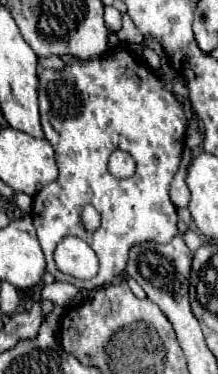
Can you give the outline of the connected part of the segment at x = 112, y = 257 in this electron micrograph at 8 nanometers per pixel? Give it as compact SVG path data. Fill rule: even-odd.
M124 43L110 49L106 55L88 61L72 57L62 71L44 71L44 87L38 87L38 99L40 99L40 121L42 121L44 137L54 147L56 163L60 169L58 179L46 185L38 195L34 195L34 203L32 203L32 219L34 219L40 247L46 257L46 271L52 273L56 281L72 283L78 289L98 289L120 277L128 259L128 249L132 245L140 241L168 243L176 235L180 235L176 227L176 207L170 203L168 187L172 177L178 173L182 161L188 121L180 103L164 87L162 79L146 65L146 61L140 55L136 55ZM116 149L128 151L136 161L136 173L130 179L116 179L108 171L108 157ZM82 205L94 205L102 217L102 225L94 233L84 231L80 225ZM66 235L76 235L82 241L90 243L90 247L98 255L100 269L94 279L80 281L56 269L52 251L58 245L58 241Z

